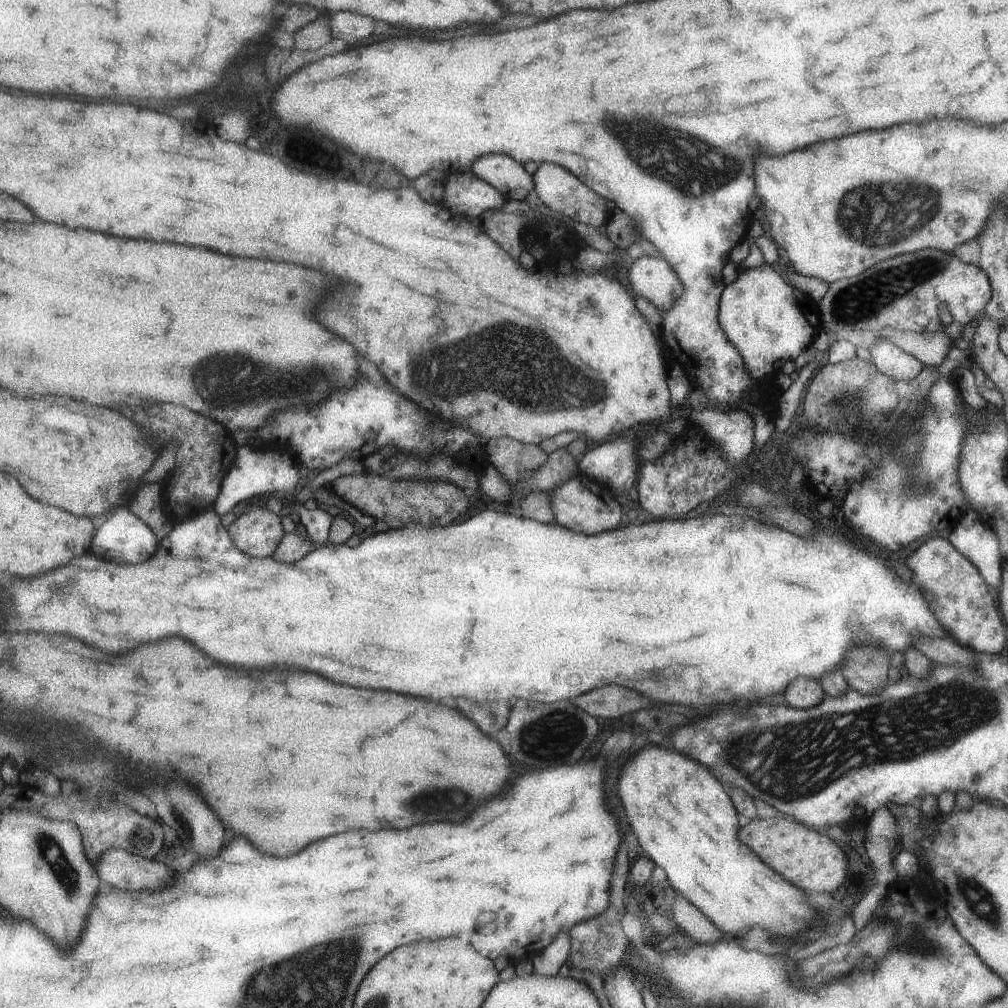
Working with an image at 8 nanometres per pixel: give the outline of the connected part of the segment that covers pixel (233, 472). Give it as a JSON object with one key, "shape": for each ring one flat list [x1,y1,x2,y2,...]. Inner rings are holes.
{"shape":[[249,446,237,448,239,452,236,453,236,464,232,466,225,477,225,484,221,487,219,498,215,502,213,508,223,516,227,512,233,510,233,506,237,506,241,500,252,496,259,496,259,494,269,494,269,492,283,492,291,494,297,484,299,473,297,464,293,460,293,454,283,450,251,450]]}

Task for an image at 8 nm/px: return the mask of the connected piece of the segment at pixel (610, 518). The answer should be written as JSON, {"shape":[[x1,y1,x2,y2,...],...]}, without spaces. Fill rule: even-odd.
{"shape":[[579,472,576,477,567,480,561,486,554,488,550,492,552,495,552,505,556,514,556,522,569,530,578,533,596,535,613,530,621,524,623,508,617,502,617,497,608,485,594,486,593,480]]}

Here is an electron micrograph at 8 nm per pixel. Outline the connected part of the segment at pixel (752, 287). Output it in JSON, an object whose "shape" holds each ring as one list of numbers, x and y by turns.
{"shape":[[769,263,747,270,739,267,738,278,725,286,720,298,718,320,729,342,743,356,745,368,753,379,772,377,788,360,811,344,819,328,819,314,805,314,796,288,775,273]]}

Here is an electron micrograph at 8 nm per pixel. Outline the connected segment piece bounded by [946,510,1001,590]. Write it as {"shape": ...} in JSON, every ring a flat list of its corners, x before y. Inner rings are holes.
{"shape":[[967,510,946,539,975,566,987,584,998,590,1001,576,999,541,993,528,984,523,977,512]]}

